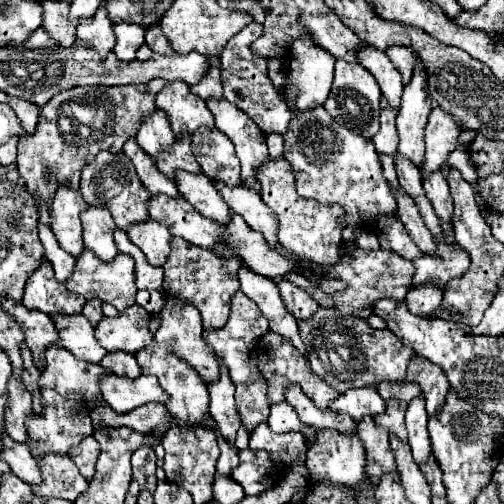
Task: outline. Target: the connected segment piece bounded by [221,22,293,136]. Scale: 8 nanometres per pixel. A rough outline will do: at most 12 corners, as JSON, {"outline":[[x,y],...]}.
{"outline":[[257,22],[221,52],[225,100],[265,134],[285,134],[293,112],[251,52]]}

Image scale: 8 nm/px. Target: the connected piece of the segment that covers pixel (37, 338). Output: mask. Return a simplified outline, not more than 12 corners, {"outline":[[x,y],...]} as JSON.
{"outline":[[11,298],[1,306],[23,328],[33,362],[43,372],[45,350],[61,344],[47,314]]}

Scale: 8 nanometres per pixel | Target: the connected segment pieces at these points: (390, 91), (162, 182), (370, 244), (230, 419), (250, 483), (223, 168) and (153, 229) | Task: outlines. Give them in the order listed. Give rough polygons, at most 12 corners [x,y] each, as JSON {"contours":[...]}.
{"contours":[[[367,44],[361,64],[379,82],[381,94],[399,108],[401,74],[387,54]],[[133,138],[123,152],[133,162],[151,196],[179,196],[177,184],[163,176]],[[363,232],[355,238],[357,248],[379,250],[375,234]],[[221,364],[221,380],[207,388],[209,412],[231,446],[241,420],[235,386]],[[247,448],[231,478],[257,496],[277,484],[267,452]],[[215,130],[193,134],[203,172],[239,186],[239,160],[231,140]],[[155,220],[127,230],[151,266],[167,262],[173,236]]]}

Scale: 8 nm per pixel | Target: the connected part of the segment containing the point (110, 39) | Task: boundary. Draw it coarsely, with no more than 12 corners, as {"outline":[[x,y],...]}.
{"outline":[[105,6],[77,24],[77,40],[103,58],[115,46],[113,22]]}

